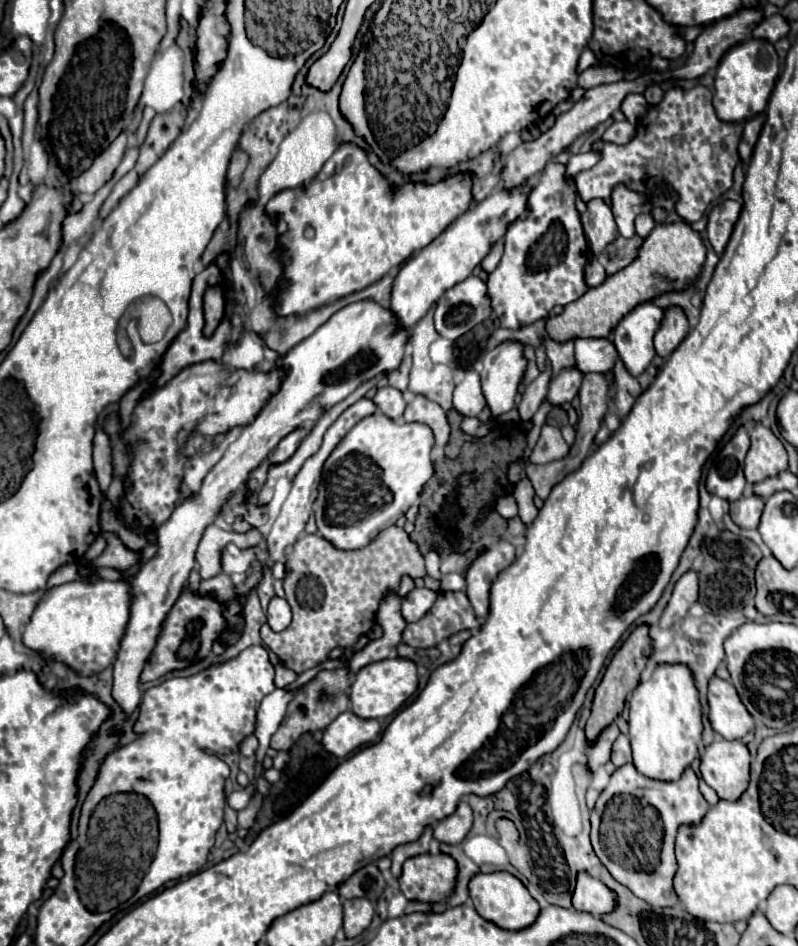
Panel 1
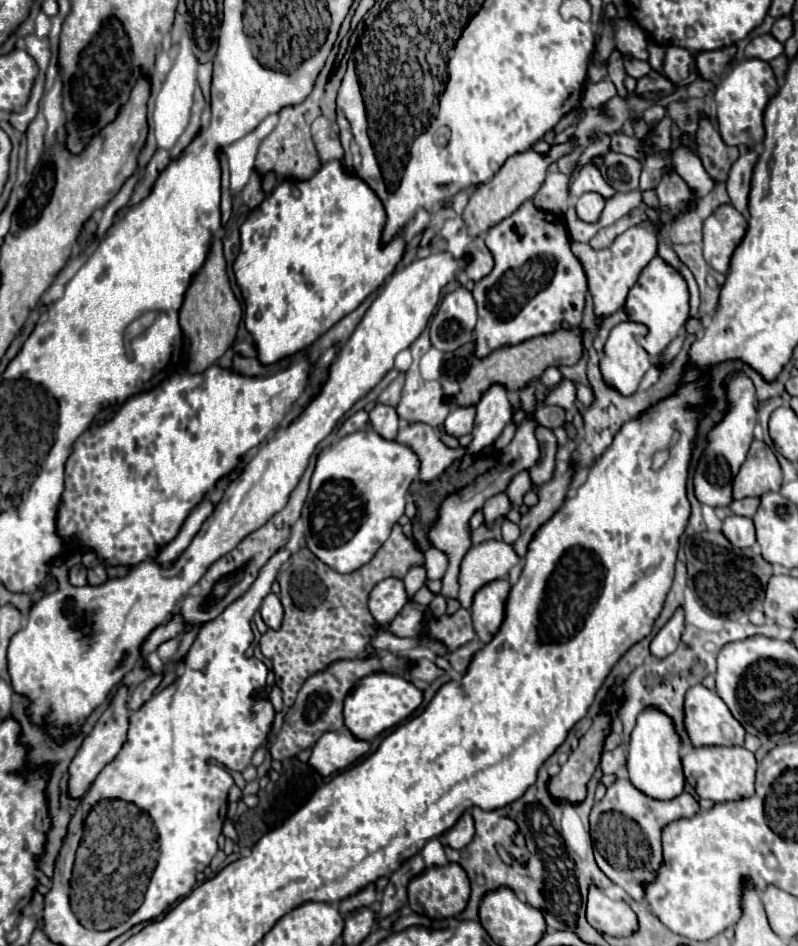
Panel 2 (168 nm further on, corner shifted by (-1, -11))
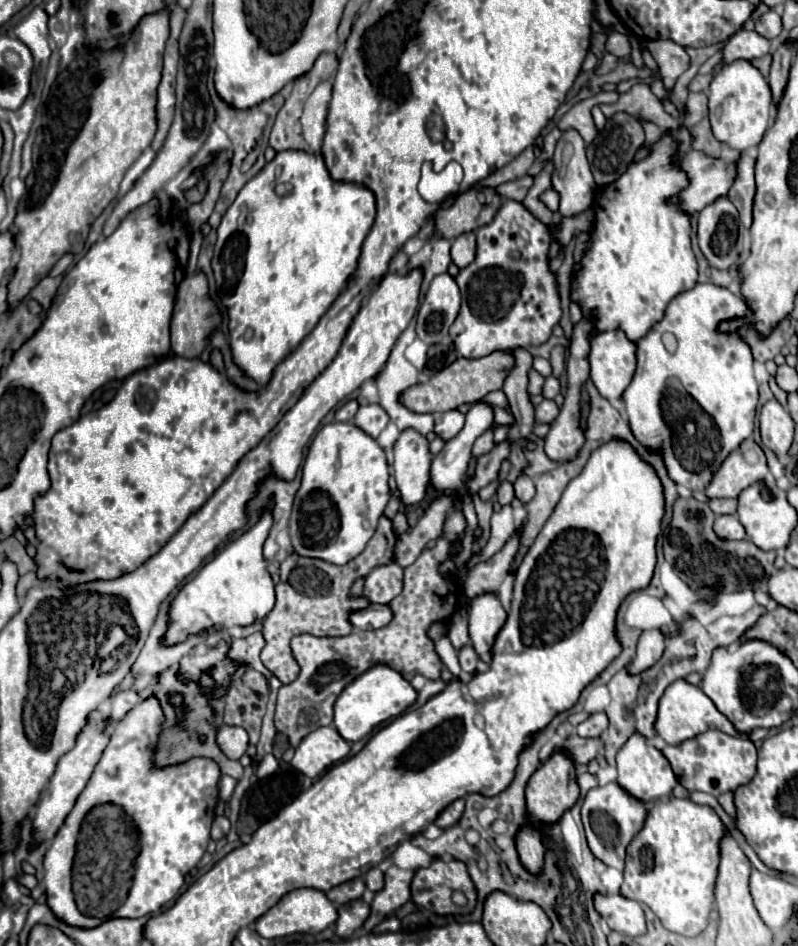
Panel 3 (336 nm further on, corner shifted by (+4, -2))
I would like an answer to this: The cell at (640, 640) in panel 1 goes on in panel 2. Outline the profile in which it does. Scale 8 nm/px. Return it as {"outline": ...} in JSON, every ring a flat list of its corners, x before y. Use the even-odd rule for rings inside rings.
{"outline":[[598,715,590,731,580,739,576,751,560,767,560,773,550,777,548,793,554,801,582,803,586,799,586,783,600,763,600,751,606,735,610,733,610,715]]}

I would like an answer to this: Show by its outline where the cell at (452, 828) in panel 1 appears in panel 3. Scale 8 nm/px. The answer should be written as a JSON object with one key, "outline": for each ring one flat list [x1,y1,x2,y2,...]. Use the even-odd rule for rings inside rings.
{"outline":[[459,798,459,800,455,800,451,806,447,806,447,808,437,816,435,824,437,824,439,828,443,828,443,830,455,826,455,822,459,822,459,818,463,816,463,810,465,810,465,800]]}

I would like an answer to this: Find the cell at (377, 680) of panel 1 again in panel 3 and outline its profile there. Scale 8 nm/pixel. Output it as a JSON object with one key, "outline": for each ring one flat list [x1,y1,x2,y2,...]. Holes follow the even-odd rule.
{"outline":[[371,666,371,670,365,670,339,694,335,702,335,726,345,740,357,742,371,734,381,722,405,712,415,702,415,698,415,688,399,672,391,670,389,666]]}

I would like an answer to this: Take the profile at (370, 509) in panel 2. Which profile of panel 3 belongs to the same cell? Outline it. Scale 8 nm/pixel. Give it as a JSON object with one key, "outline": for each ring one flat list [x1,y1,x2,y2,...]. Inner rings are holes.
{"outline":[[333,422,315,434,289,522,289,536,299,556,347,564,363,552,391,498,389,464,377,444,375,438,351,422]]}

